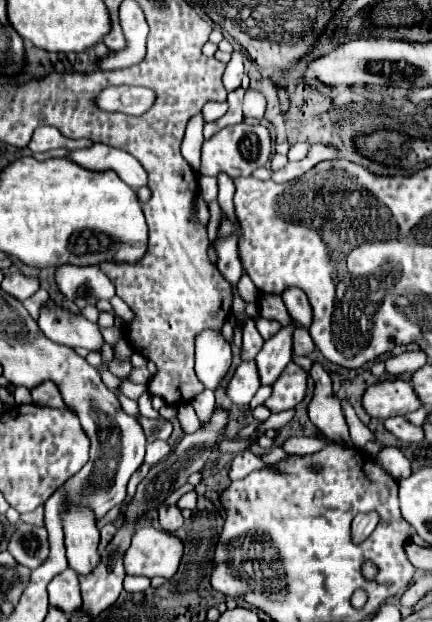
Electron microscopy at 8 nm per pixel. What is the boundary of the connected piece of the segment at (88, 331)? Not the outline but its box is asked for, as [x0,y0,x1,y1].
[38,311,104,353]

